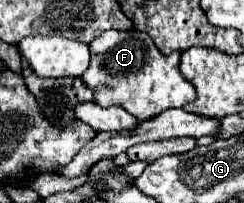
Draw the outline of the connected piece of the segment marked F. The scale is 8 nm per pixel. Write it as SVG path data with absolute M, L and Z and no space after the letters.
M106 31L90 43L92 61L82 81L94 91L94 103L100 107L118 105L136 119L152 119L170 107L182 107L194 101L196 91L190 81L180 75L180 53L162 55L150 35L142 31Z

